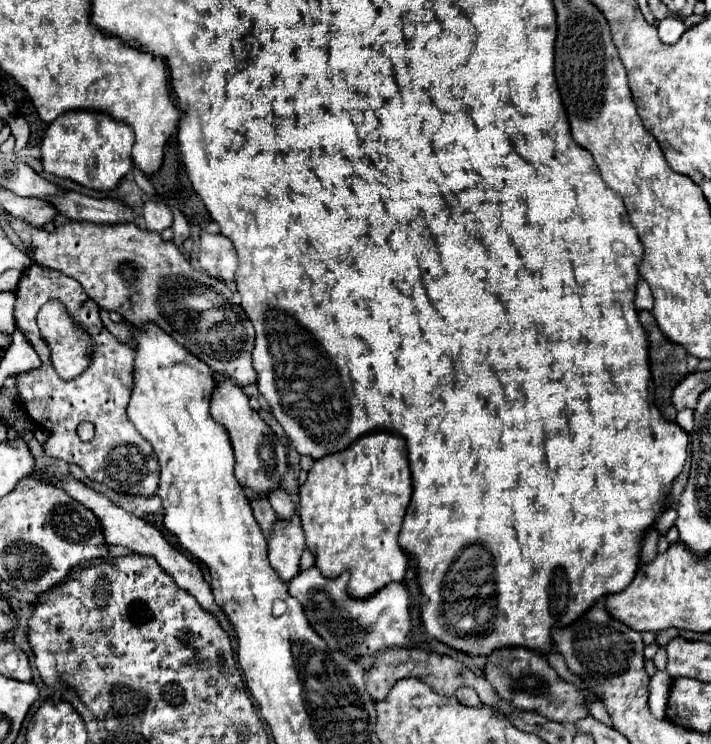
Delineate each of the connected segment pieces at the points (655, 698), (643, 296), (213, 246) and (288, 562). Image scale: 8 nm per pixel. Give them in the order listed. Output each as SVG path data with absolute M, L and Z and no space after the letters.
M666 670L656 672L652 682L650 682L650 710L656 718L664 718L666 716L666 704L668 704L668 696L670 696L670 686L672 686L672 678L668 676Z
M640 280L638 290L636 290L636 308L638 310L652 310L652 306L654 306L654 298L650 294L650 288L644 280Z
M206 230L200 232L200 250L198 262L204 272L224 282L234 280L234 272L238 266L234 244L222 234L210 234Z
M296 518L276 520L268 538L268 558L272 568L284 582L290 582L298 572L298 562L304 552L304 530Z

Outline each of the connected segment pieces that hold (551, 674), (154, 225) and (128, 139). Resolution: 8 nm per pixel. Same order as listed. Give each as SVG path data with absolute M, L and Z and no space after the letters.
M526 648L496 650L492 656L488 656L484 676L498 690L498 696L502 700L512 702L522 710L534 710L546 716L548 720L576 722L576 720L582 720L584 716L590 716L586 694L574 684L562 680L556 674L556 670L548 664L548 660L534 650L526 650Z
M148 200L144 204L144 222L146 228L152 232L162 232L172 226L172 212L160 200Z
M66 112L64 116L56 118L48 126L44 140L40 144L40 150L42 150L42 164L44 164L46 172L50 172L58 178L70 178L70 180L74 180L86 188L98 190L98 192L110 192L120 184L120 180L132 168L132 154L130 154L132 144L134 144L134 132L128 124L116 122L102 112Z

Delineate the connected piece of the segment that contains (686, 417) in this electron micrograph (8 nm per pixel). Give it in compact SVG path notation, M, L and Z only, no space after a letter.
M686 408L686 410L680 410L680 412L678 412L678 418L676 418L676 422L678 422L678 426L680 426L682 430L686 430L686 432L692 432L692 428L694 428L694 410L690 410L690 408Z

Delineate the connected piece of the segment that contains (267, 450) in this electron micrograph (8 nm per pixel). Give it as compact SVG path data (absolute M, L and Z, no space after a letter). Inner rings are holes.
M222 380L216 382L214 390L212 390L212 398L210 398L210 412L212 418L216 422L220 422L232 442L232 450L234 450L234 458L236 458L236 466L234 466L234 476L238 478L238 482L252 490L256 490L258 494L268 494L272 488L276 488L286 470L286 452L284 446L278 442L278 438L274 436L274 432L270 430L270 426L258 416L258 412L254 412L248 404L248 396L242 392L242 388L232 382L232 380ZM246 478L246 482L244 482Z

